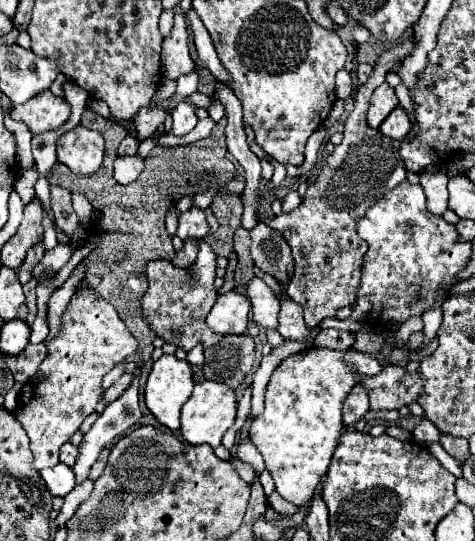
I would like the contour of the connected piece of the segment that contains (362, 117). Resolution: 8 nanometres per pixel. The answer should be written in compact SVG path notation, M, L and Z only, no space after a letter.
M414 36L380 54L368 82L362 84L354 96L356 106L344 122L344 140L328 156L316 182L308 186L304 204L288 214L262 220L274 230L280 230L292 248L294 274L286 286L286 294L304 308L308 328L318 326L324 318L356 302L354 290L358 290L362 258L368 250L366 242L358 238L356 222L378 198L384 198L394 186L406 180L406 168L396 148L398 144L368 126L366 110L372 90L384 82L386 72L394 70L394 66L410 54L410 46L414 46Z

